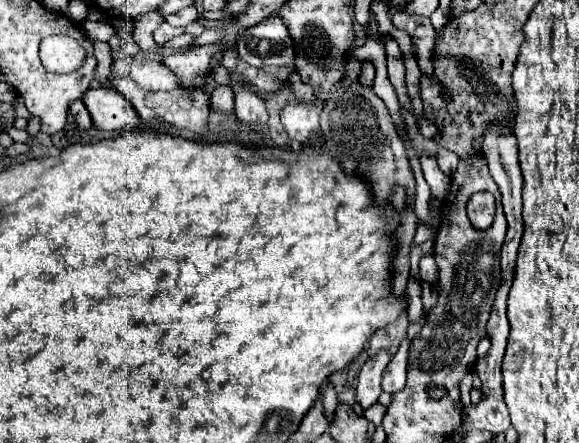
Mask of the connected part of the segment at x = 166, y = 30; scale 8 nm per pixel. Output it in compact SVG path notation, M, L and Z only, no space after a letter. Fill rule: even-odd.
M162 23L156 31L154 31L154 41L158 43L158 45L164 45L166 41L170 41L172 37L178 37L178 35L182 35L184 33L184 27L172 27L172 25L168 25L168 23Z

